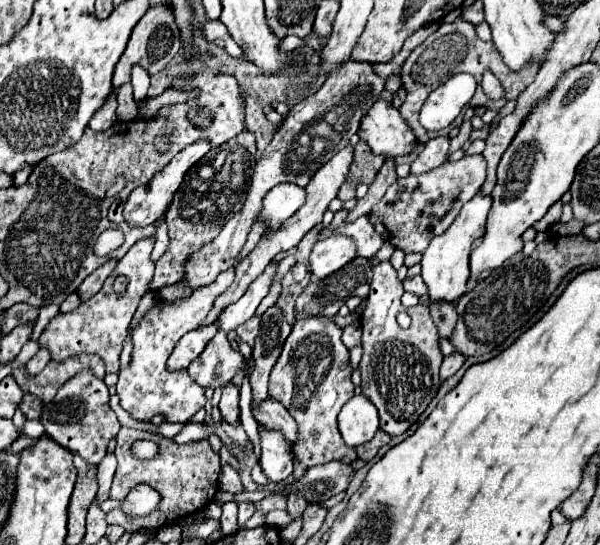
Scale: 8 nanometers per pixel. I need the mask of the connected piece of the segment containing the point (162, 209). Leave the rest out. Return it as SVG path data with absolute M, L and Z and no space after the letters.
M198 139L198 141L194 141L192 145L188 145L188 147L184 147L160 173L156 173L146 185L142 185L142 187L136 187L130 195L128 195L128 199L126 199L126 205L124 205L124 221L130 225L130 227L148 227L150 223L154 223L162 213L166 213L166 209L168 209L168 205L170 205L170 201L172 201L172 195L174 195L174 191L180 187L180 183L182 183L182 177L184 177L184 173L198 161L198 159L202 159L208 151L210 151L210 141L208 139Z

